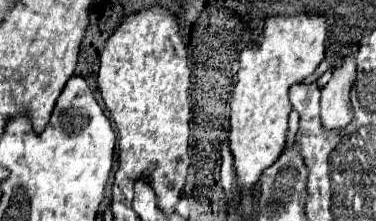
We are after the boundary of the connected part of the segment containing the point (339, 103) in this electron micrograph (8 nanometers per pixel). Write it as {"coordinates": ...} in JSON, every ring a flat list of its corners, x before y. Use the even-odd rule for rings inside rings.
{"coordinates":[[355,56,343,58,343,64,333,70,331,80,321,90,321,120,325,128,343,128,351,122,353,108,349,102,349,90,355,82,357,64]]}

